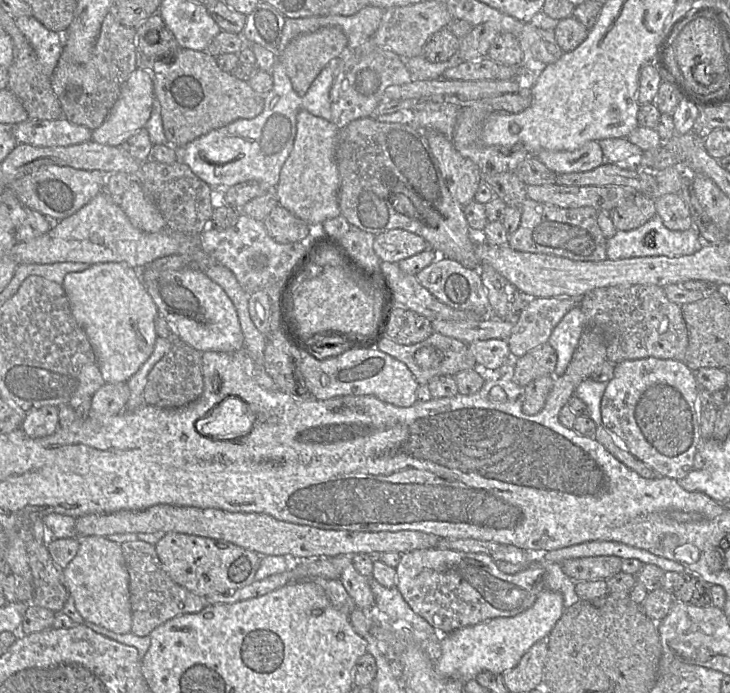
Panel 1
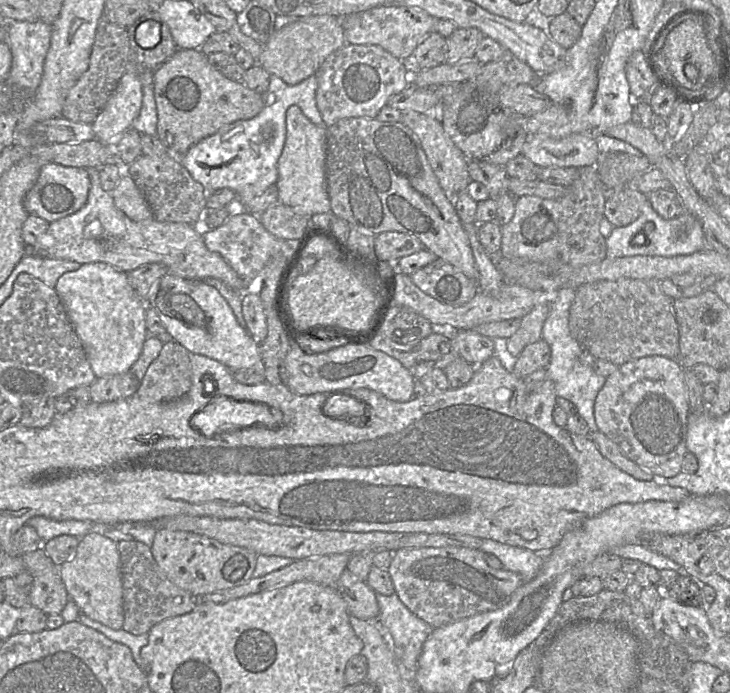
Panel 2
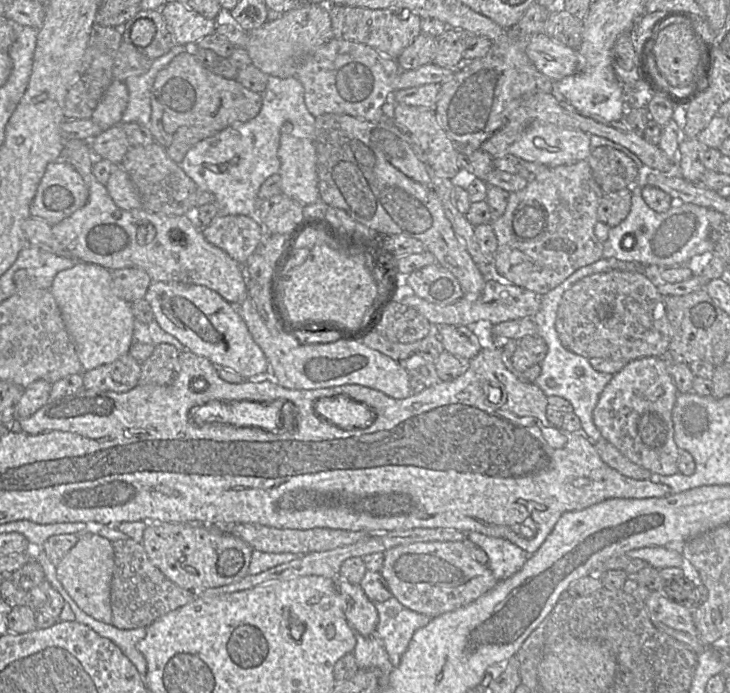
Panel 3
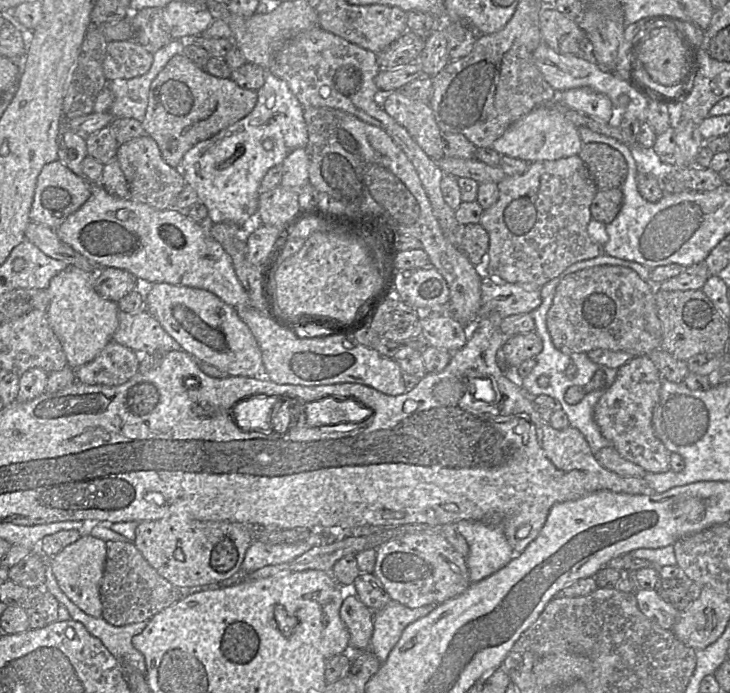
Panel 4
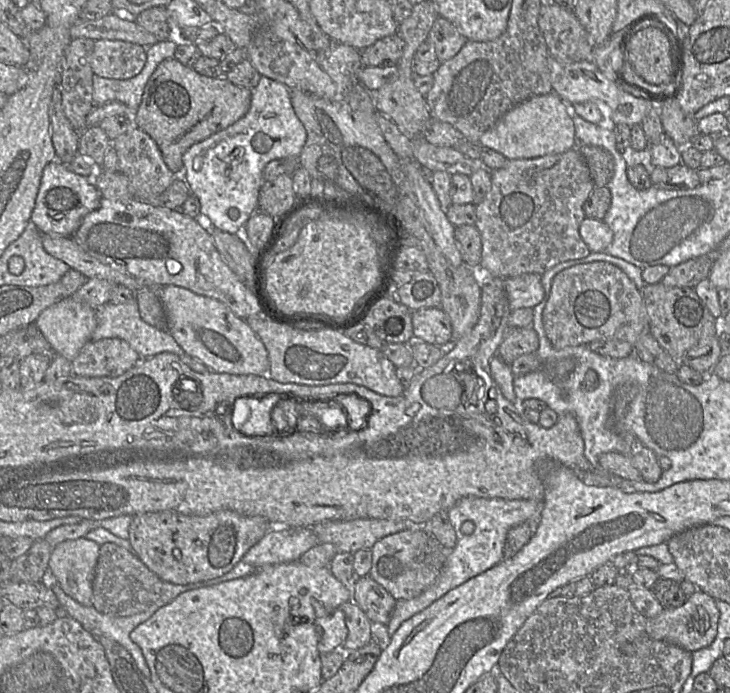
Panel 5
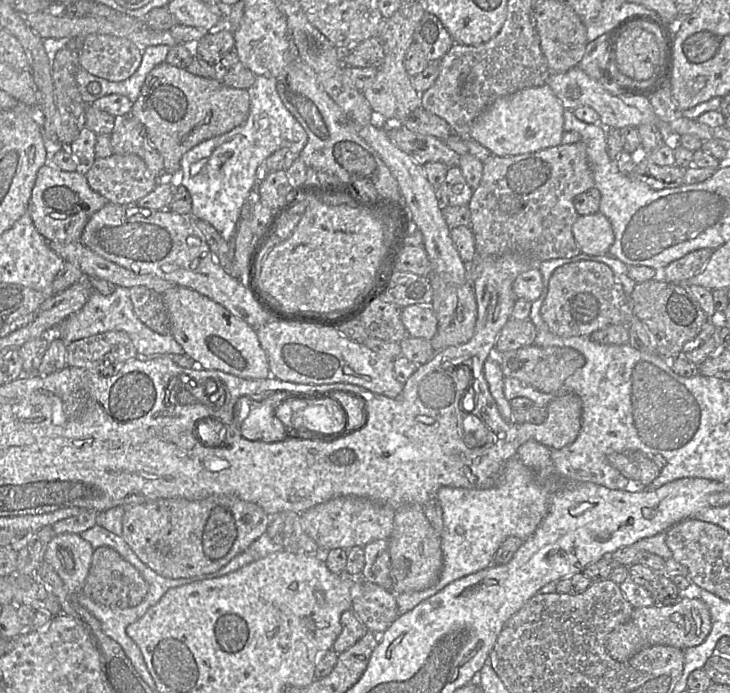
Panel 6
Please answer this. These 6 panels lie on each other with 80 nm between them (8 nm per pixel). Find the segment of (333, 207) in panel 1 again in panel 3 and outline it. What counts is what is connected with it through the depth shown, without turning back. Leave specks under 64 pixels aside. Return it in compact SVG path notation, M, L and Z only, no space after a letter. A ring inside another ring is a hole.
M284 123L280 136L281 191L305 206L320 200L316 147L313 140L290 135L292 129L292 123Z

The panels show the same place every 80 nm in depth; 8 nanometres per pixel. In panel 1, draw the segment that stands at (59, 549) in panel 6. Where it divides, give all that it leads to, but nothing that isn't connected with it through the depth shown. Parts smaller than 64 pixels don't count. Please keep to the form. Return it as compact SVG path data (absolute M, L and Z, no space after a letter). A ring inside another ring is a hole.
M103 536L80 539L80 548L72 561L63 569L68 593L84 620L102 626L114 633L131 632L130 576L121 545Z

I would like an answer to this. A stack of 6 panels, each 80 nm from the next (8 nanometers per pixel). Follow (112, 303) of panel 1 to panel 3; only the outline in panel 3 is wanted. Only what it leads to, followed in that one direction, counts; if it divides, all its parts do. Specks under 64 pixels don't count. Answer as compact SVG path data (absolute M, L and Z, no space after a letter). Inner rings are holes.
M77 262L72 268L60 271L49 290L59 307L84 371L112 363L129 353L133 344L135 317L130 303L114 293L110 270L96 264Z

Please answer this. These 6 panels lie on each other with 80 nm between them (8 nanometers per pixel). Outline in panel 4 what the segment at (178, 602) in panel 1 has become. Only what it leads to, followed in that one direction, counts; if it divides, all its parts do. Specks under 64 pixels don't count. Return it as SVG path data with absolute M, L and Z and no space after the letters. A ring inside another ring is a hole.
M106 541L107 557L100 584L102 617L114 626L149 621L182 598L180 588L162 577L131 541Z

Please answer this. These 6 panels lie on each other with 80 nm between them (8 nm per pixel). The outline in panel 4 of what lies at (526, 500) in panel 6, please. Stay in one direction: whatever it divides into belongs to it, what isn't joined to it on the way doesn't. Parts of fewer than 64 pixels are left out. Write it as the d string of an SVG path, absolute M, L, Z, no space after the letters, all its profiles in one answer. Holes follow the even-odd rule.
M461 520L452 524L469 545L466 563L471 583L505 567L515 556L501 525ZM391 600L384 608L374 613L374 628L370 650L383 663L399 641L404 629L416 620L427 616L438 604L409 608Z

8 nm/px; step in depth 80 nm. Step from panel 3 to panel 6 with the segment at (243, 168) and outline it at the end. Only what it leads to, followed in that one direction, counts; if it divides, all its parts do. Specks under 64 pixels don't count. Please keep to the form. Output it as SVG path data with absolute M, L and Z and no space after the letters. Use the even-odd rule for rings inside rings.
M256 76L248 92L250 111L246 120L230 132L205 140L187 151L176 178L191 195L192 216L212 225L225 240L231 240L234 235L261 164L282 148L300 154L308 140L305 129L280 99L276 79Z

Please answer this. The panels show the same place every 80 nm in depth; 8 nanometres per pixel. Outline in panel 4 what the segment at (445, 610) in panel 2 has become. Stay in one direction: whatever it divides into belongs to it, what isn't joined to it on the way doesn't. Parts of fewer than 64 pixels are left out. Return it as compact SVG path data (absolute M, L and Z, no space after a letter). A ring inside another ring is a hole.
M418 532L388 541L376 549L373 574L395 600L409 608L440 604L464 593L471 585L466 557L437 532Z

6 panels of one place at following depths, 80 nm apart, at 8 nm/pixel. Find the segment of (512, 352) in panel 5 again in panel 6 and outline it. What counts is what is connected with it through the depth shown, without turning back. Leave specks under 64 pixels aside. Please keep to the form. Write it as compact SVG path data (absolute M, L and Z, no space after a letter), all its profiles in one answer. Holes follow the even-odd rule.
M510 318L495 343L495 353L504 353L533 345L537 331L530 319L516 320Z

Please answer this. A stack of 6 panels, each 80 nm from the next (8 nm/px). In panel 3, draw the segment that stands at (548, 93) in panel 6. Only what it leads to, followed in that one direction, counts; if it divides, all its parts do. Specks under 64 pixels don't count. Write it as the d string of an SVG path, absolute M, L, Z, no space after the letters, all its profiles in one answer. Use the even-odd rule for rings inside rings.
M531 122L521 137L509 146L507 153L527 162L555 167L586 160L591 150L590 135L581 130L561 128L548 123Z

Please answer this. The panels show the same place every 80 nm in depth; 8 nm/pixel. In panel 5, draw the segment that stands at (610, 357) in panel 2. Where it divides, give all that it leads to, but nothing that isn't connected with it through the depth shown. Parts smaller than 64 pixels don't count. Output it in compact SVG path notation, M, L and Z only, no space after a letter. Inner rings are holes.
M606 261L579 264L559 272L553 279L542 320L556 349L588 345L595 340L621 340L634 345L641 334L649 332L641 291L618 266Z

